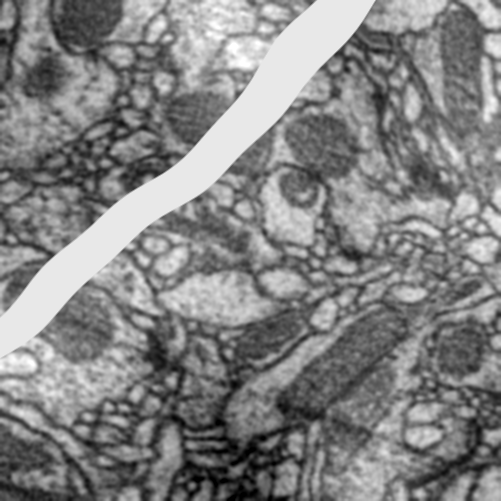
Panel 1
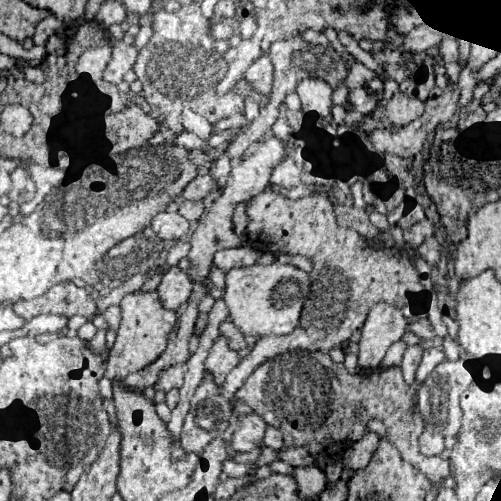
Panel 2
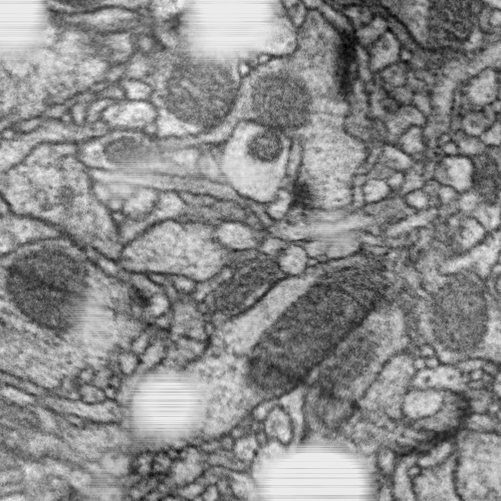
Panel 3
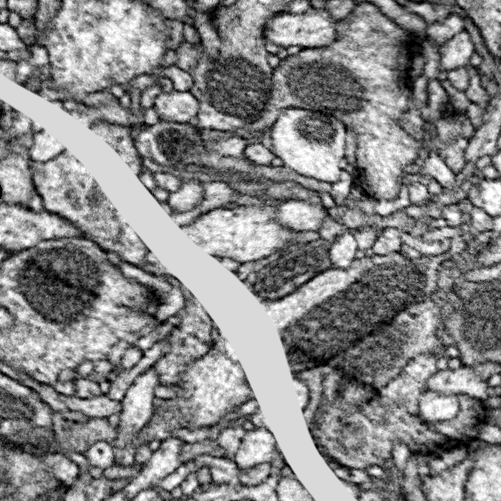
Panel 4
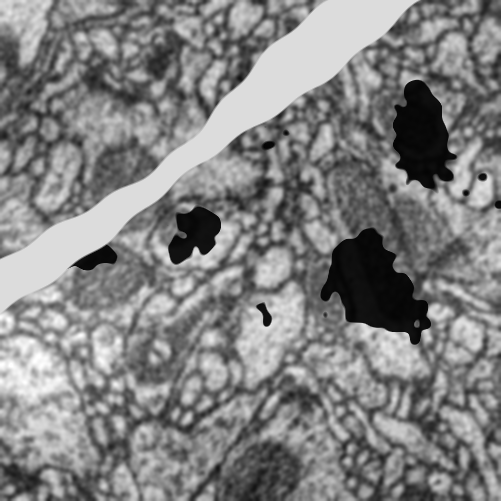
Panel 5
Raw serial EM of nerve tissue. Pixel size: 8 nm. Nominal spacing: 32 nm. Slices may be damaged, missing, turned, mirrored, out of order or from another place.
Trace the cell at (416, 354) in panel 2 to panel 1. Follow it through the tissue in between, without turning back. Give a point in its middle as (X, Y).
(280, 14)

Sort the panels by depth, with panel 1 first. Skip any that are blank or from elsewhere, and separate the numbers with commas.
1, 5, 4, 3, 2

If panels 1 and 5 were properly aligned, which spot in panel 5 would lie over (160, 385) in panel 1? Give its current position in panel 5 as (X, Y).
(337, 408)

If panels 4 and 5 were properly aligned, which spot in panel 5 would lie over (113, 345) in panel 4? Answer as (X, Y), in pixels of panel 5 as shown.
(334, 433)

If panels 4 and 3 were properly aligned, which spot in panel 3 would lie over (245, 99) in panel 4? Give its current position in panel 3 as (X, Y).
(210, 108)

